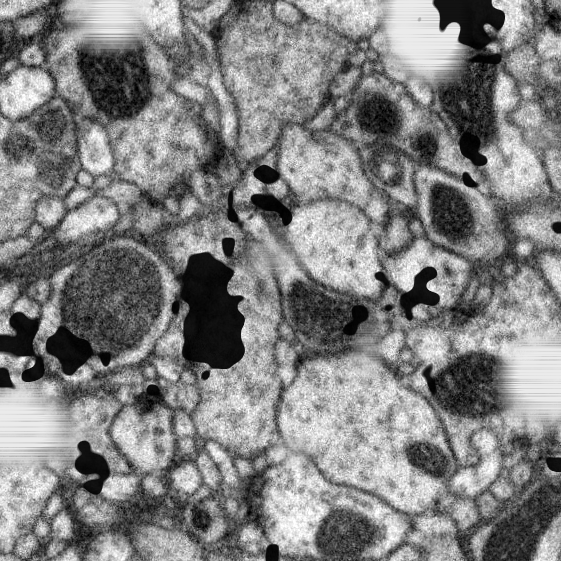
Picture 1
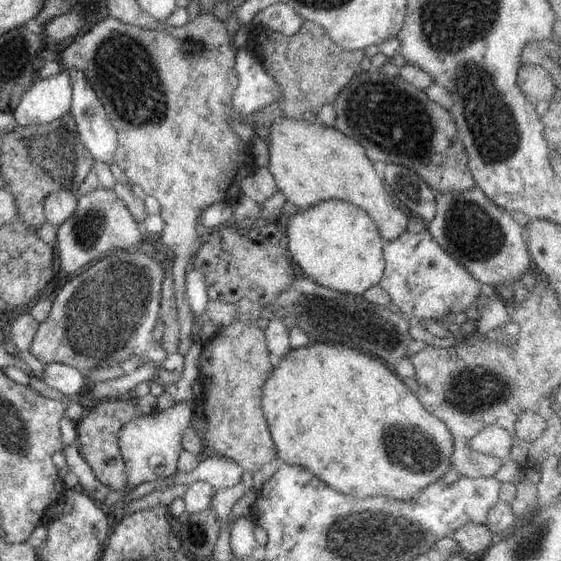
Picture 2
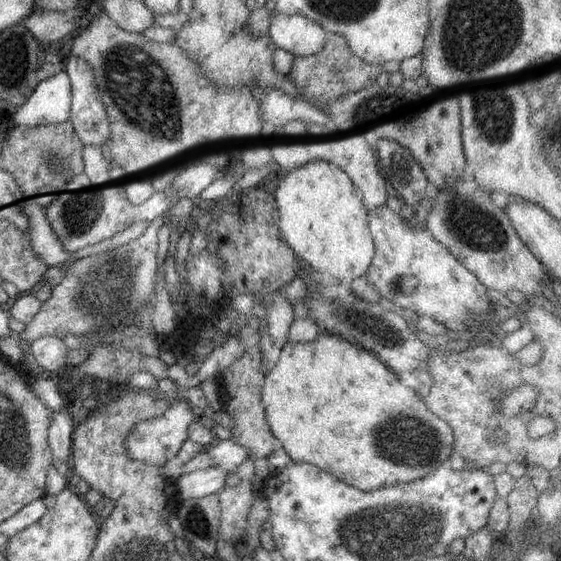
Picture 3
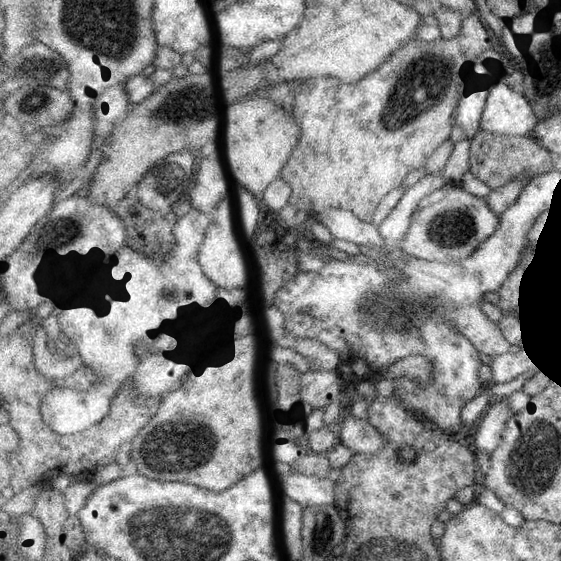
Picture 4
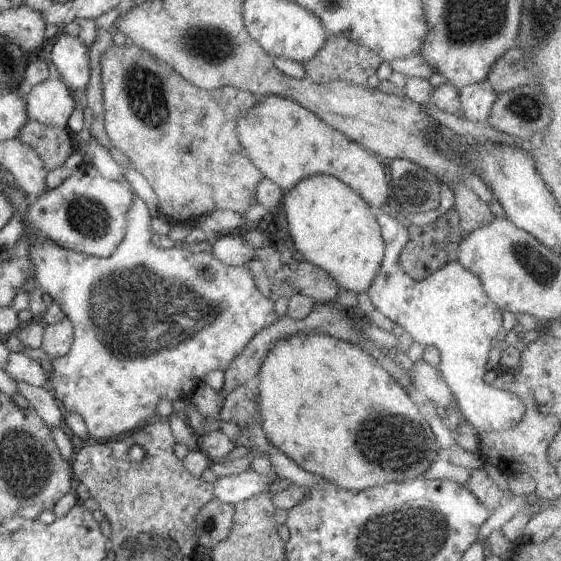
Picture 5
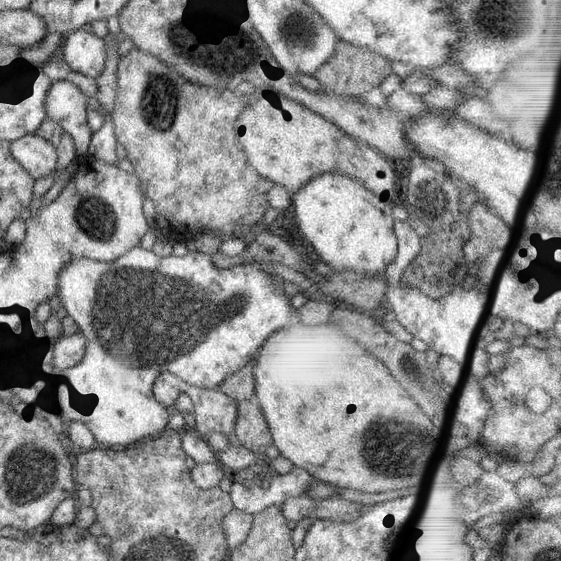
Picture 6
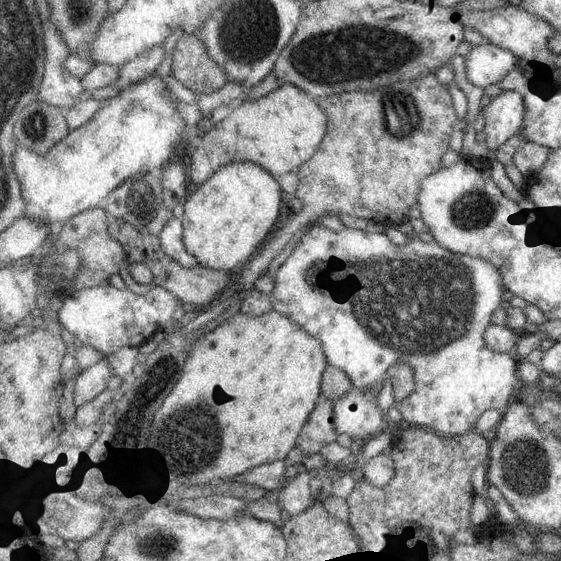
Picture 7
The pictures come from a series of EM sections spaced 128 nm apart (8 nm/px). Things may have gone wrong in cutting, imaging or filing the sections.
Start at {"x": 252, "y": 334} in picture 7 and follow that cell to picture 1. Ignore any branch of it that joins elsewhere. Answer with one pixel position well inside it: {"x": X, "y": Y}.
{"x": 347, "y": 411}

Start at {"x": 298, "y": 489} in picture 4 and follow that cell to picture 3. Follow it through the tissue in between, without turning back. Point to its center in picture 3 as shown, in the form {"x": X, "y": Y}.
{"x": 202, "y": 484}

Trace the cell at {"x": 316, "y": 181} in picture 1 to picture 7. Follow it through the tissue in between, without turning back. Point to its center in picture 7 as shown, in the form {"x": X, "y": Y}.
{"x": 275, "y": 133}

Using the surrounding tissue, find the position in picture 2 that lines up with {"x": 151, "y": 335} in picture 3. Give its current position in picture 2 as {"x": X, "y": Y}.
{"x": 144, "y": 351}

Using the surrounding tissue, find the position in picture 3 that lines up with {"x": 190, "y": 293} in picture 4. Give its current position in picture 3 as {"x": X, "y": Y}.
{"x": 381, "y": 287}

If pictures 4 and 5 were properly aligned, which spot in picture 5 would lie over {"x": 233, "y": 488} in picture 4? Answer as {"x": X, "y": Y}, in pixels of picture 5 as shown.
{"x": 347, "y": 489}

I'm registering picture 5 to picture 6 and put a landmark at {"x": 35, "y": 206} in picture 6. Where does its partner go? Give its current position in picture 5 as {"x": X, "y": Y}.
{"x": 26, "y": 208}

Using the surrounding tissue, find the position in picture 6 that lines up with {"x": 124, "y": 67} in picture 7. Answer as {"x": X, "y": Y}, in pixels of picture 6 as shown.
{"x": 446, "y": 74}

